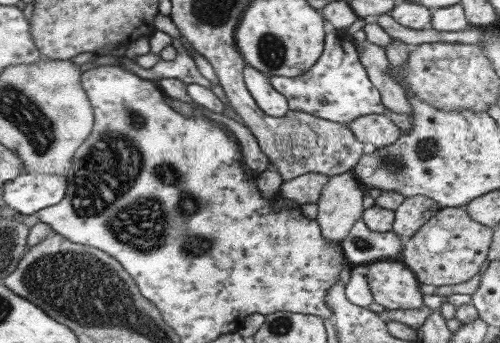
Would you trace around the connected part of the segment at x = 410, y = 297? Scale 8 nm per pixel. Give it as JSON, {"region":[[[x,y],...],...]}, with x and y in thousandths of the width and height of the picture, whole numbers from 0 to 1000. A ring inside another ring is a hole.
{"region":[[[752,761],[726,787],[740,816],[750,880],[770,904],[844,892],[838,813],[806,761]]]}

